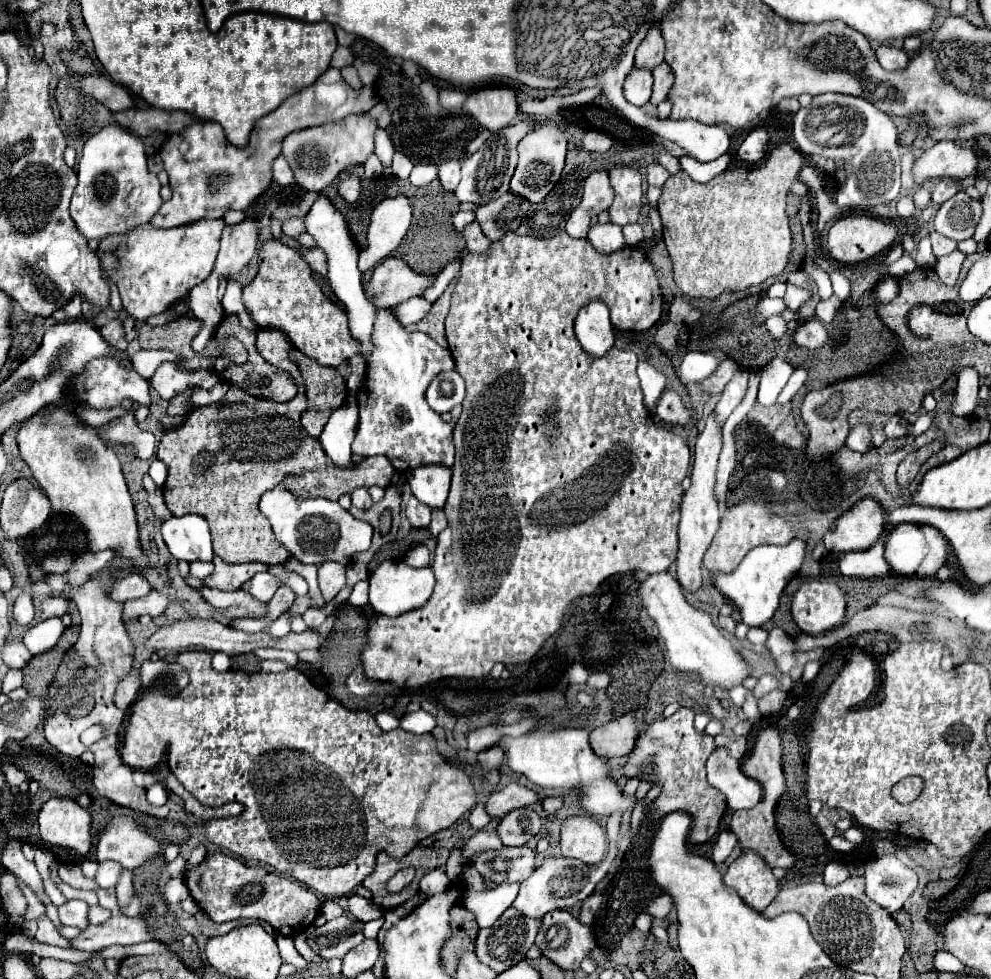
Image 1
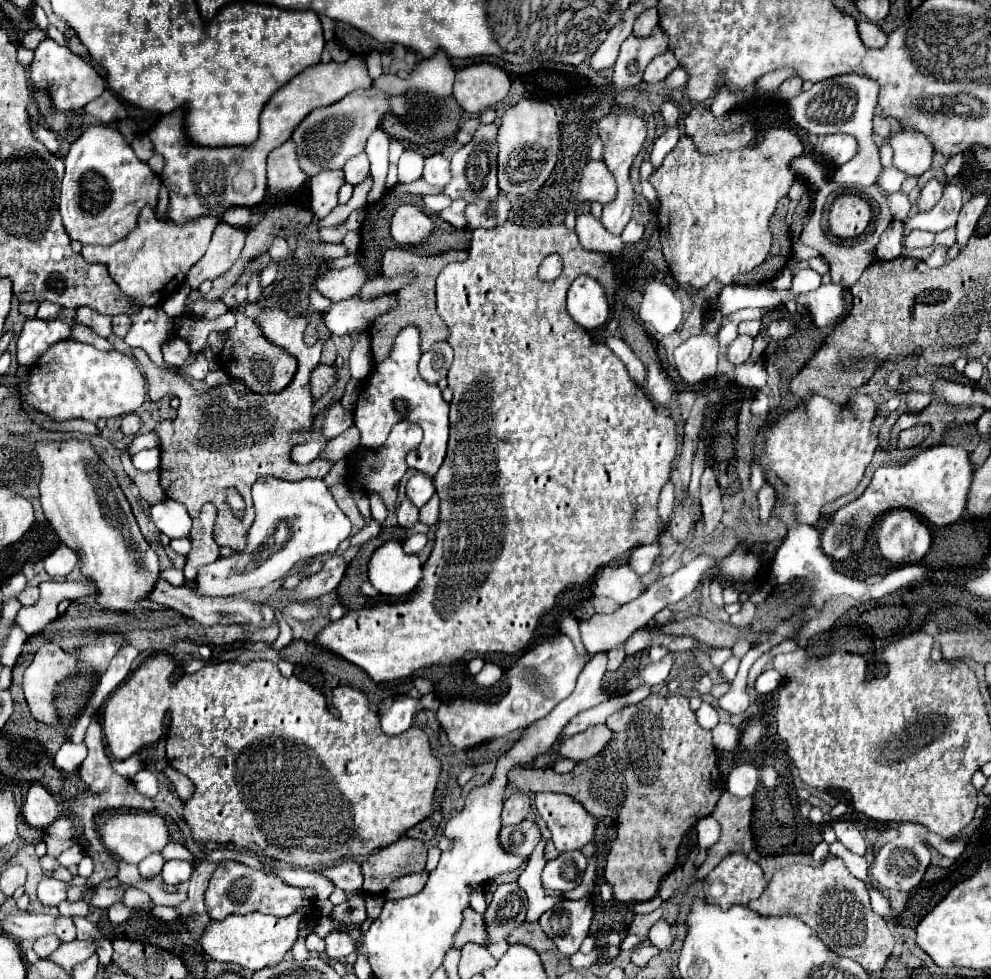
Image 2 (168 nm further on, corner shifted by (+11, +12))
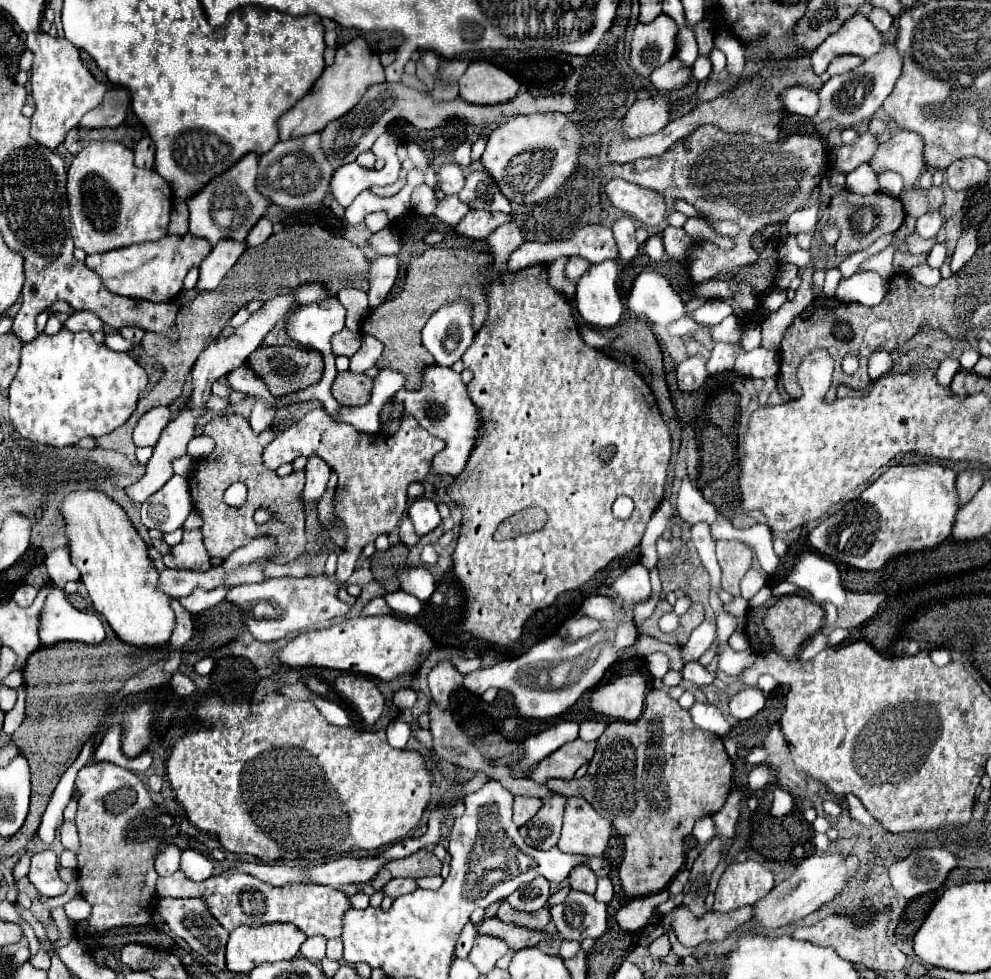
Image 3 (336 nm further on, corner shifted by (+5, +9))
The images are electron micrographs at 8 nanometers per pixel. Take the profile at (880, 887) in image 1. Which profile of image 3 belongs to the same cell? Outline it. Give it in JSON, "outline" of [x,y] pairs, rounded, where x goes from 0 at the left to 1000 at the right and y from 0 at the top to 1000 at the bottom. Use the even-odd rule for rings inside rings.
{"outline":[[[925,867],[915,877],[899,884],[899,902],[907,914],[921,918],[948,908],[968,875],[956,867]]]}

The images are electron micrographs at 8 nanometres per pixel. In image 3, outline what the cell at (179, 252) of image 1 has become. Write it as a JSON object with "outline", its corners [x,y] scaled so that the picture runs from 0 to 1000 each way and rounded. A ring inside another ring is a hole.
{"outline":[[[193,238],[185,242],[169,240],[156,248],[140,248],[100,260],[88,260],[86,271],[102,283],[104,291],[112,299],[132,305],[148,305],[154,309],[171,309],[177,307],[177,303],[183,299],[189,277],[195,271],[201,271],[211,260],[211,256],[213,252],[209,246],[193,242]]]}

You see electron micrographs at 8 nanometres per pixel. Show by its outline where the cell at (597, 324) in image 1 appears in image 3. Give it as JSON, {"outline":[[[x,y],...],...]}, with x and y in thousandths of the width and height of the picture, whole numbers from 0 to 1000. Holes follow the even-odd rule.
{"outline":[[[621,267],[596,271],[582,287],[580,314],[596,334],[619,334],[627,326],[629,309],[623,299],[625,273]]]}

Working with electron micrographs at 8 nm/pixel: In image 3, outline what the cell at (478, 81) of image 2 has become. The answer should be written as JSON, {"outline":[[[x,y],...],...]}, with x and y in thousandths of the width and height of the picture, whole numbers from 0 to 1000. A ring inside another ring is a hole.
{"outline":[[[477,62],[463,81],[465,99],[479,107],[512,105],[524,95],[524,85],[493,62]]]}

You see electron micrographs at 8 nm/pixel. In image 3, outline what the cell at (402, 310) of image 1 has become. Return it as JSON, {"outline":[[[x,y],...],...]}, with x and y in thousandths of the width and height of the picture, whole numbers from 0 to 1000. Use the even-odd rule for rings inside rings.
{"outline":[[[340,303],[318,312],[298,312],[288,328],[288,340],[294,348],[320,356],[328,365],[328,375],[338,373],[334,344],[348,336],[348,314]]]}

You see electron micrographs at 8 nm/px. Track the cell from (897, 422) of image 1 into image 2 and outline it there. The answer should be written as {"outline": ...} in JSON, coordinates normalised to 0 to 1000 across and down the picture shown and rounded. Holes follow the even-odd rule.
{"outline":[[[913,398],[913,404],[915,404],[915,419],[917,419],[919,423],[929,421],[929,419],[935,417],[937,411],[939,411],[937,400],[931,402],[931,400],[925,400],[925,398]]]}

